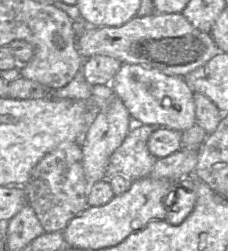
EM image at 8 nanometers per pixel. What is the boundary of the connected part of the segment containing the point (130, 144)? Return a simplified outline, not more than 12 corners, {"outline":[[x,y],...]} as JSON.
{"outline":[[133,124],[110,156],[106,179],[149,176],[156,126]]}

